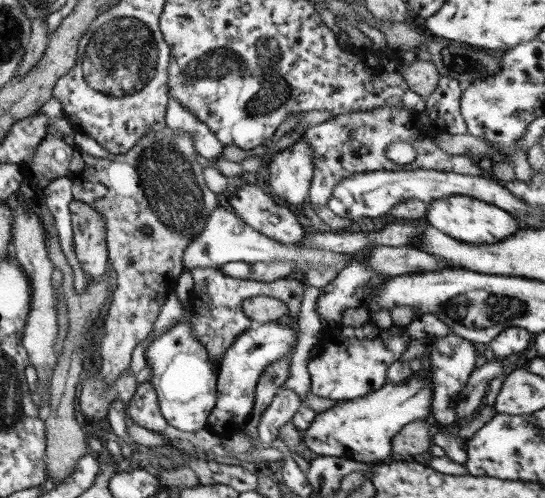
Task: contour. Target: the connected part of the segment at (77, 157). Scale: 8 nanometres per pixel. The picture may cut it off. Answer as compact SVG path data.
M165 125L155 133L145 133L124 154L99 159L73 147L68 165L72 199L87 203L101 215L115 281L99 347L104 389L111 388L119 373L129 367L132 350L150 333L159 307L185 268L181 264L185 247L201 233L209 213L220 207L216 193L206 186L196 154L191 135L171 133Z

